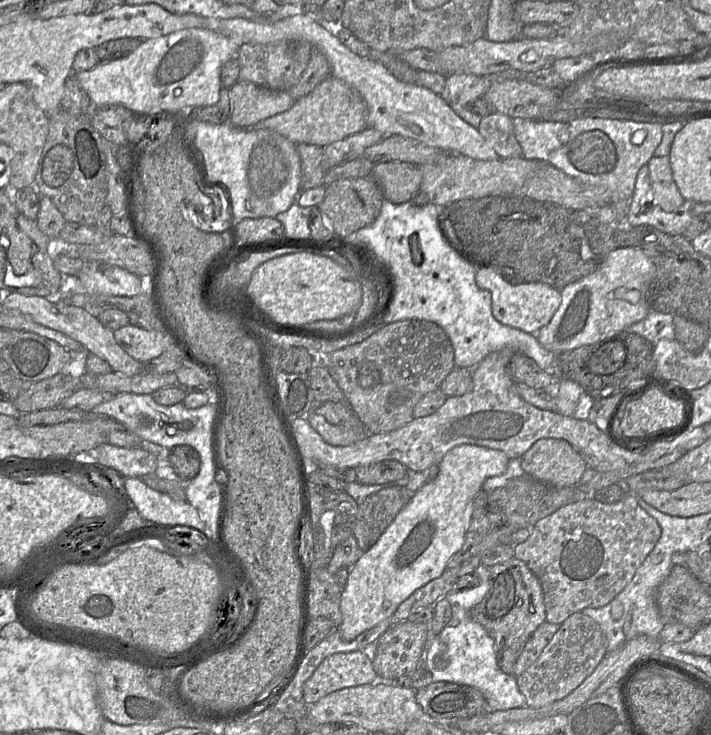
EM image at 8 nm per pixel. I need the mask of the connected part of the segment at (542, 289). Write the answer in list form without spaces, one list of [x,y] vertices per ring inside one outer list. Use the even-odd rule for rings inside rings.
[[[489,267],[477,268],[475,281],[479,288],[491,293],[492,314],[498,322],[529,334],[546,326],[561,304],[560,290],[542,282],[510,284]]]

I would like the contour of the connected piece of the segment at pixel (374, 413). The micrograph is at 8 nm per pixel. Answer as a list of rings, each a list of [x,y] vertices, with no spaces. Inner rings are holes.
[[[408,319],[381,325],[379,330],[367,337],[364,341],[336,350],[328,356],[328,370],[330,374],[343,391],[346,403],[358,416],[370,434],[387,433],[410,423],[414,419],[413,410],[418,401],[426,394],[439,389],[443,380],[455,367],[454,349],[448,336],[440,326],[425,320]]]

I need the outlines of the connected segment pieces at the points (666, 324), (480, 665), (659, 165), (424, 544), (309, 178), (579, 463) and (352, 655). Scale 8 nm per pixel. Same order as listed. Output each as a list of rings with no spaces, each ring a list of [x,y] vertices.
[[[650,310],[643,320],[634,323],[625,331],[636,333],[654,345],[662,339],[675,339],[673,316],[654,310]]]
[[[480,563],[474,571],[479,578],[478,585],[454,590],[446,595],[452,616],[448,624],[436,636],[433,636],[429,629],[425,668],[432,674],[434,681],[452,682],[478,689],[491,710],[528,707],[525,697],[519,690],[516,677],[506,674],[498,665],[494,639],[480,623],[471,617],[471,609],[481,601],[488,590],[489,570],[490,567]]]
[[[653,156],[647,164],[655,203],[664,212],[678,210],[685,201],[672,174],[669,156]]]
[[[472,444],[456,446],[444,455],[437,465],[437,476],[415,492],[412,499],[396,515],[379,539],[368,550],[362,552],[350,569],[340,600],[342,623],[338,631],[343,640],[352,641],[361,633],[390,617],[414,591],[441,576],[448,561],[465,542],[471,522],[474,498],[483,490],[483,484],[487,478],[499,476],[505,472],[509,461],[510,458],[503,451]]]
[[[298,144],[297,151],[301,160],[301,190],[325,186],[323,148],[311,144]]]
[[[555,438],[536,441],[520,459],[524,474],[554,487],[577,486],[587,468],[583,456],[569,442]]]
[[[363,651],[332,654],[305,682],[303,699],[312,705],[337,690],[373,684],[378,679],[371,658]]]

